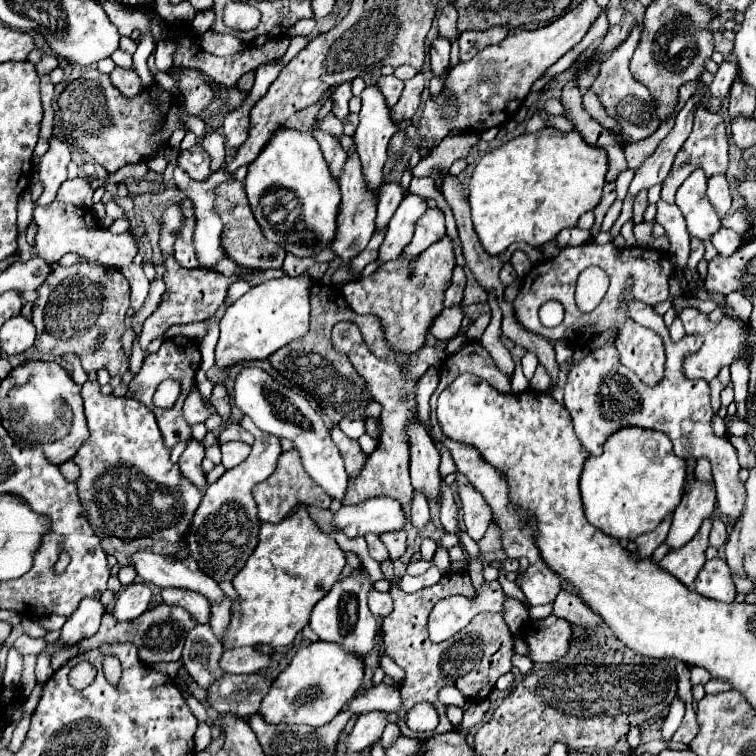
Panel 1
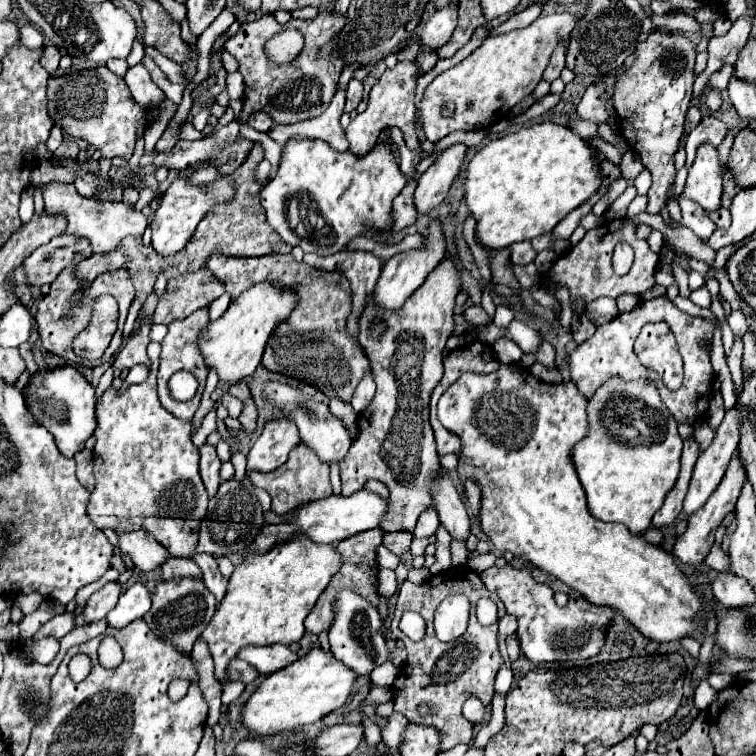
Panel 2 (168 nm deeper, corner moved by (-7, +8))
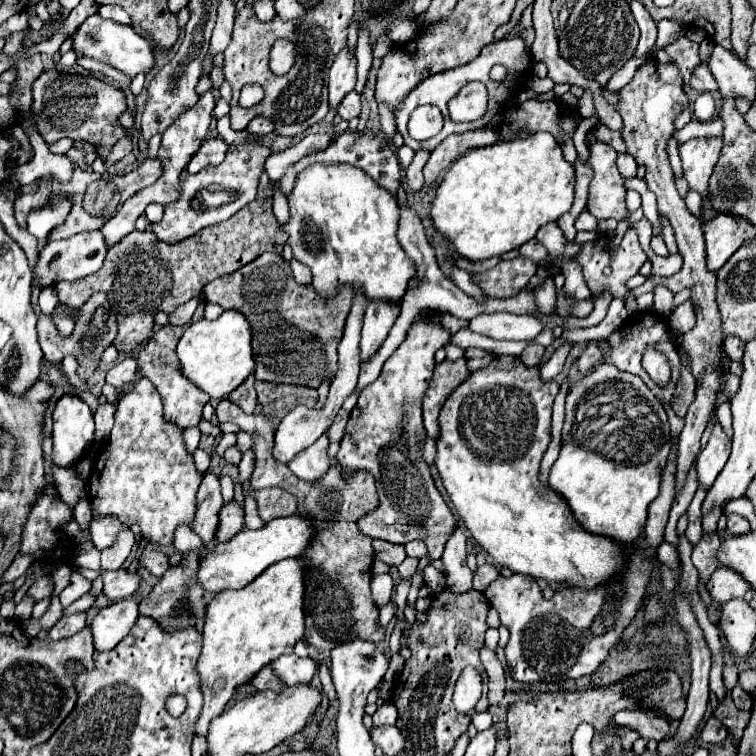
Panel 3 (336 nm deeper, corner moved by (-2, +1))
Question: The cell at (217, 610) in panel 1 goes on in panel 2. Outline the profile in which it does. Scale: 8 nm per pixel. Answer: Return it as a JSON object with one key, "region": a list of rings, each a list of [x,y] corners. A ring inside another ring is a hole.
{"region":[[[151,341],[147,346],[147,355],[151,364],[151,374],[143,384],[131,384],[125,392],[107,388],[97,400],[97,430],[95,430],[95,446],[93,446],[93,474],[95,474],[95,490],[91,492],[91,500],[87,506],[87,514],[97,524],[97,528],[113,528],[117,532],[133,532],[145,530],[159,544],[163,544],[171,556],[181,556],[199,562],[203,570],[203,582],[207,590],[221,602],[227,592],[227,580],[221,576],[217,568],[217,560],[209,554],[197,554],[197,528],[195,524],[203,520],[209,494],[199,476],[199,450],[191,442],[191,422],[177,420],[171,416],[157,398],[157,375],[161,344]]]}

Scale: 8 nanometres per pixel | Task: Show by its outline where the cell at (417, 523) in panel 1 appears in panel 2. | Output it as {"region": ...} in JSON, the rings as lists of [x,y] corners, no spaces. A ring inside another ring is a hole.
{"region":[[[429,506],[429,508],[425,508],[423,514],[419,516],[413,534],[415,534],[415,538],[429,538],[431,534],[435,534],[437,528],[439,528],[439,516],[437,516],[437,512]]]}

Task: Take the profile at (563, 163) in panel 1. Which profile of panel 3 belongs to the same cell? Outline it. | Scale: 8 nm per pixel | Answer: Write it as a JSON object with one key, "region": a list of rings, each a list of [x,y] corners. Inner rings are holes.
{"region":[[[534,133],[526,139],[502,141],[490,147],[472,149],[458,157],[436,189],[436,197],[430,207],[430,219],[436,231],[448,239],[462,257],[470,261],[484,261],[518,249],[530,241],[542,225],[556,221],[560,215],[570,211],[572,199],[574,167],[564,159],[562,147],[550,133]]]}

